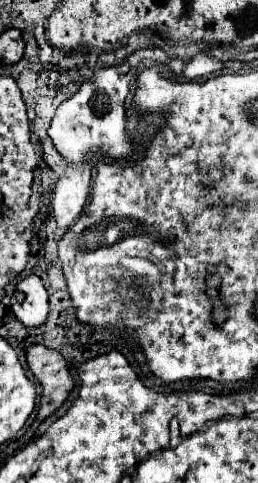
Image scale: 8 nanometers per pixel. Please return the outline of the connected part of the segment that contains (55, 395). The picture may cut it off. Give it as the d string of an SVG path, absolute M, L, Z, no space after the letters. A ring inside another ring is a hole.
M44 344L28 346L26 360L32 374L42 384L40 406L36 416L36 424L40 424L44 418L54 414L62 406L62 402L68 398L70 390L74 388L74 380L68 372L68 366L62 354Z

